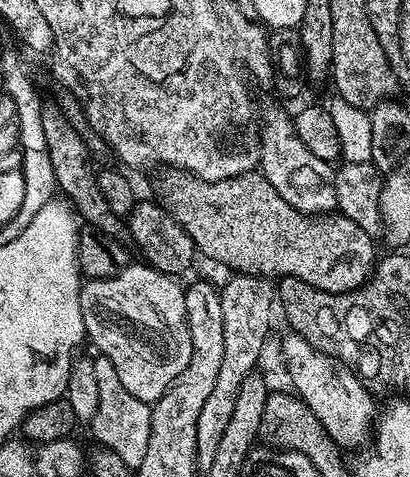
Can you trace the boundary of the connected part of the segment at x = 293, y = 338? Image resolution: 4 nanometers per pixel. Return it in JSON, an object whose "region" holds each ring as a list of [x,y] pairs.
{"region":[[[291,330],[284,334],[279,352],[283,355],[283,364],[287,367],[288,378],[291,379],[290,387],[311,409],[323,425],[323,431],[336,445],[357,443],[363,427],[372,423],[377,412],[374,402],[367,397],[368,385],[340,360],[313,347],[298,331]]]}

